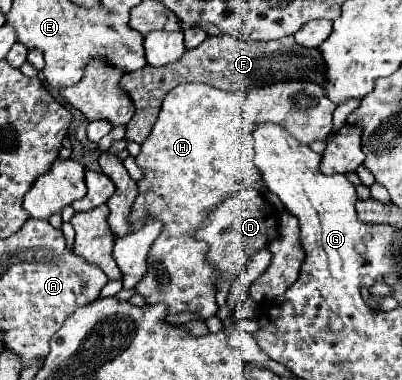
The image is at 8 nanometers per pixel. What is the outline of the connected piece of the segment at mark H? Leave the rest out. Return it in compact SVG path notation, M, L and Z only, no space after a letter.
M188 83L188 85L180 85L176 89L172 89L166 97L164 97L164 103L162 103L162 109L160 109L160 117L156 121L156 125L152 127L152 133L148 135L148 139L142 143L142 151L140 155L136 157L136 165L142 171L142 177L138 179L138 189L140 189L140 195L136 197L134 201L134 207L132 207L132 213L130 213L130 231L138 231L138 227L144 227L144 221L146 219L158 219L162 221L162 231L160 235L156 237L156 241L152 243L150 251L148 251L148 271L144 273L144 277L140 279L140 283L134 287L138 295L142 295L146 299L148 305L154 305L154 303L164 303L168 307L168 313L196 313L202 321L214 317L218 313L218 305L216 305L216 287L214 287L214 281L218 277L216 273L216 267L212 267L212 263L208 263L208 245L204 241L198 241L196 239L196 231L204 227L204 223L208 221L210 213L228 197L236 195L238 191L242 189L256 189L258 193L262 193L262 187L264 187L264 177L260 173L260 169L254 165L254 141L252 141L252 133L256 131L256 127L262 123L262 121L272 121L276 125L280 125L282 129L286 129L298 143L314 143L314 141L326 141L328 133L332 131L332 113L334 113L336 105L326 97L324 93L324 87L322 85L310 85L310 83L276 83L276 85L270 85L270 87L256 87L256 89L246 89L246 91L222 91L222 89L216 89L212 85L204 85L204 83Z

